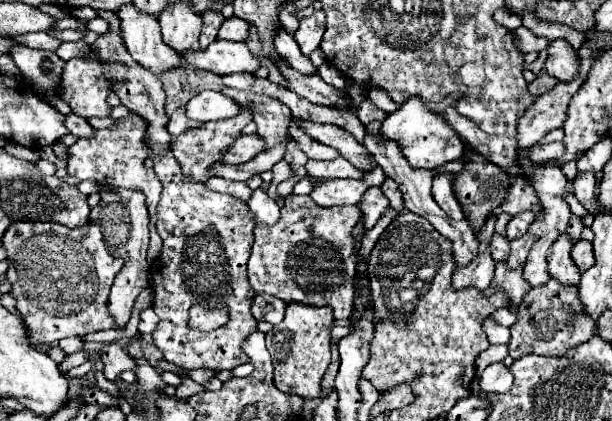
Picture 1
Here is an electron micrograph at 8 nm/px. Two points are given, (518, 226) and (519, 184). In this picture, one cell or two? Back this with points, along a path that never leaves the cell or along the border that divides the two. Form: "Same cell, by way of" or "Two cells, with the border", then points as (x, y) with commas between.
Two cells, with the border (513, 217), (525, 211), (533, 212), (535, 215), (538, 216)

